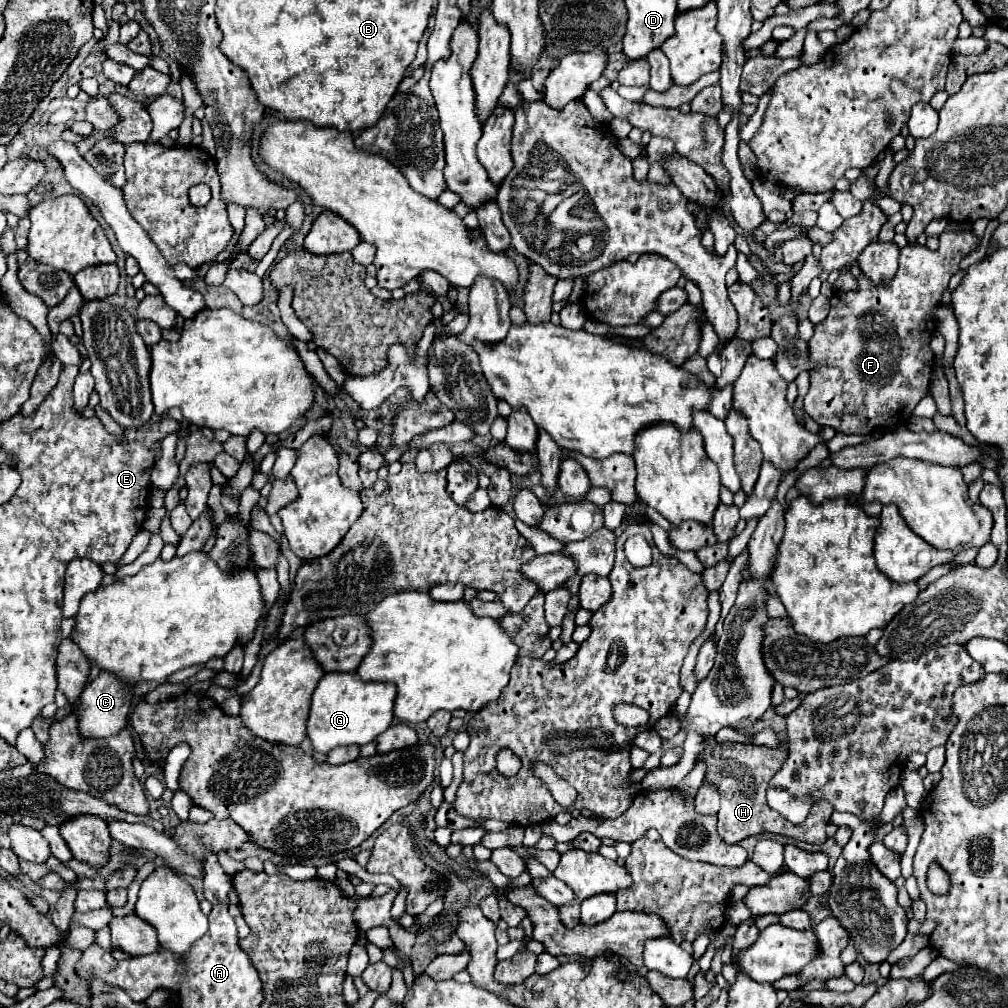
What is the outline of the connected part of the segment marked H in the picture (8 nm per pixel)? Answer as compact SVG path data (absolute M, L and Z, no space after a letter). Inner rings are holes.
M706 736L706 748L696 758L696 762L706 764L706 776L704 782L710 782L712 786L718 786L720 792L720 812L718 812L718 834L728 844L738 844L746 836L752 834L782 834L796 840L804 840L810 844L824 844L828 840L826 836L826 824L832 816L832 806L828 802L816 802L810 810L810 816L802 824L792 824L766 804L766 788L770 778L780 770L782 762L786 760L786 750L776 750L770 746L758 746L758 744L718 744L716 738Z

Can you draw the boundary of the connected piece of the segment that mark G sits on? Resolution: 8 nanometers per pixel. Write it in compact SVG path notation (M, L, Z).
M326 672L314 694L306 720L306 736L316 752L328 754L336 746L364 746L376 740L392 724L392 706L396 698L394 684L362 682L356 672Z

